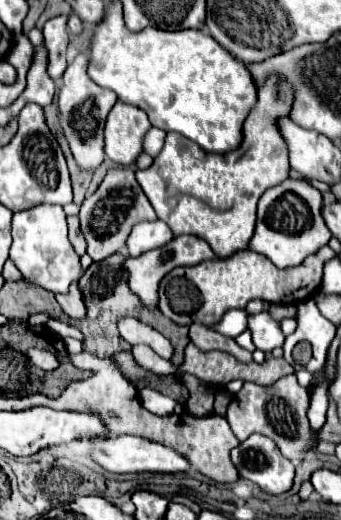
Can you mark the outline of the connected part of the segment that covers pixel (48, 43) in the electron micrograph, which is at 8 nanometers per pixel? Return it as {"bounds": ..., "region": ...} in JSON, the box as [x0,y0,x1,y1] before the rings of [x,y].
{"bounds":[44,16,68,80],"region":[[[66,16],[52,18],[44,24],[44,48],[48,52],[48,66],[46,72],[52,80],[60,80],[66,70],[66,46],[68,46],[68,30],[66,30]]]}

